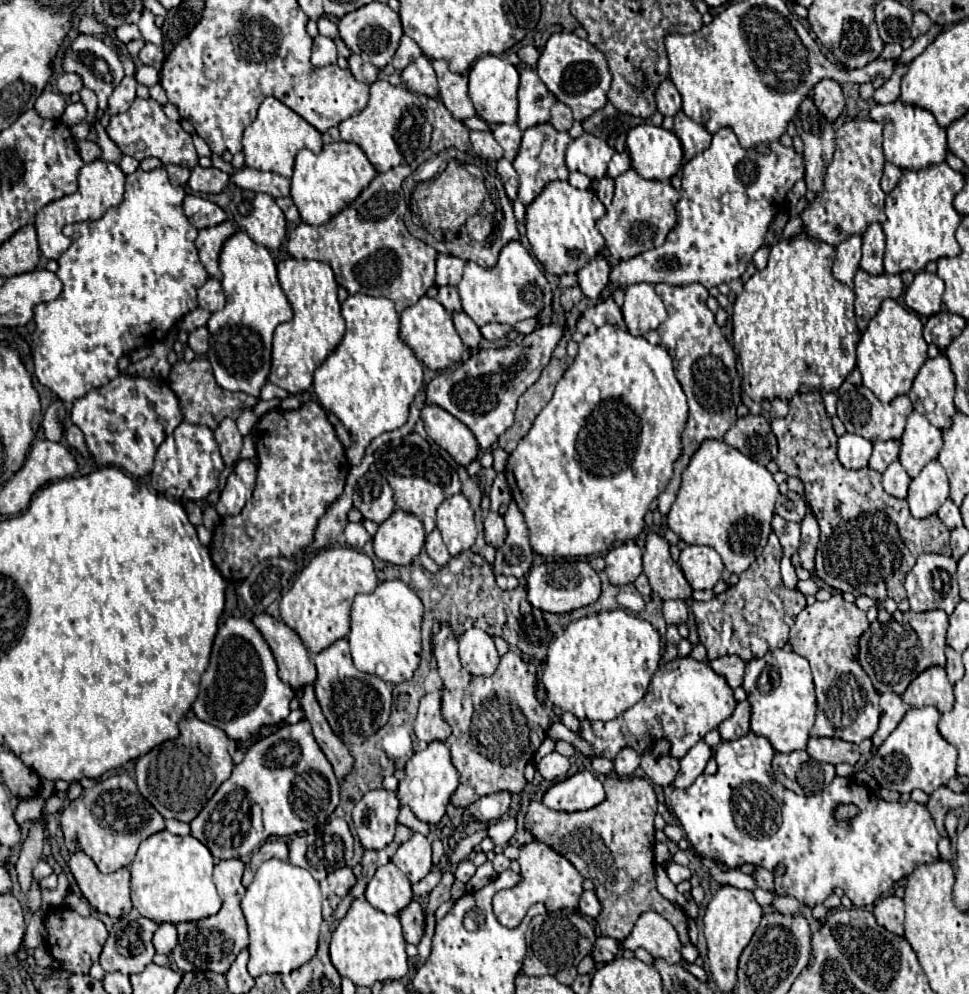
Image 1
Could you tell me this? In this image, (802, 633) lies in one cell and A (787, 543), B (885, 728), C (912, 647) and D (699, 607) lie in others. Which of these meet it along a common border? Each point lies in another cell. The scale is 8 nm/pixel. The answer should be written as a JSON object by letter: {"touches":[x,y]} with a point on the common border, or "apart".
{"A":"apart","B":{"touches":[879,716]},"C":{"touches":[862,667]},"D":{"touches":[794,621]}}

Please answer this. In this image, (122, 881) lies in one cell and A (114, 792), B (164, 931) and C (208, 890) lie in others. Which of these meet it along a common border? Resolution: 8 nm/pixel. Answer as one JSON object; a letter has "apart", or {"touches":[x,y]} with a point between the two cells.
{"A":{"touches":[96,864]},"B":"apart","C":{"touches":[129,887]}}

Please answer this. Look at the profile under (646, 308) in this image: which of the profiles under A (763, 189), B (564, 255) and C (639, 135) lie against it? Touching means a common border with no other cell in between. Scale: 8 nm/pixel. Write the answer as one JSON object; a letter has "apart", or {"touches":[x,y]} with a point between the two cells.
{"A":{"touches":[638,283]},"B":"apart","C":"apart"}

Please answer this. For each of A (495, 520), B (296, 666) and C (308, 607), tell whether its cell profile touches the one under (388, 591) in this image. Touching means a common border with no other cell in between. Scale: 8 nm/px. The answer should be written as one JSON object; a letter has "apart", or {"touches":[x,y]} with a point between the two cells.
{"A":"apart","B":"apart","C":{"touches":[351,606]}}

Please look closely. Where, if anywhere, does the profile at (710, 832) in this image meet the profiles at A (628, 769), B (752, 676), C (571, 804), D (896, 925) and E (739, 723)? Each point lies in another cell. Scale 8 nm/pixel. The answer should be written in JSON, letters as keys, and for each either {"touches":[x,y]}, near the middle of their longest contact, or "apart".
{"A":"apart","B":{"touches":[764,738]},"C":"apart","D":{"touches":[881,896]},"E":{"touches":[735,738]}}

